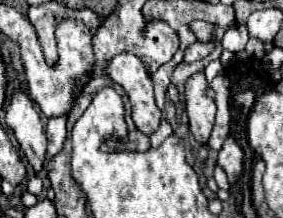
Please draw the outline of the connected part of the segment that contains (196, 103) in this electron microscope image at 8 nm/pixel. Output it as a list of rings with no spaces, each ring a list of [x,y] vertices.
[[[203,72],[191,76],[185,84],[185,110],[189,116],[191,134],[201,144],[207,144],[211,130],[215,126],[215,112],[217,112],[215,100],[207,96],[207,88],[209,84]]]

